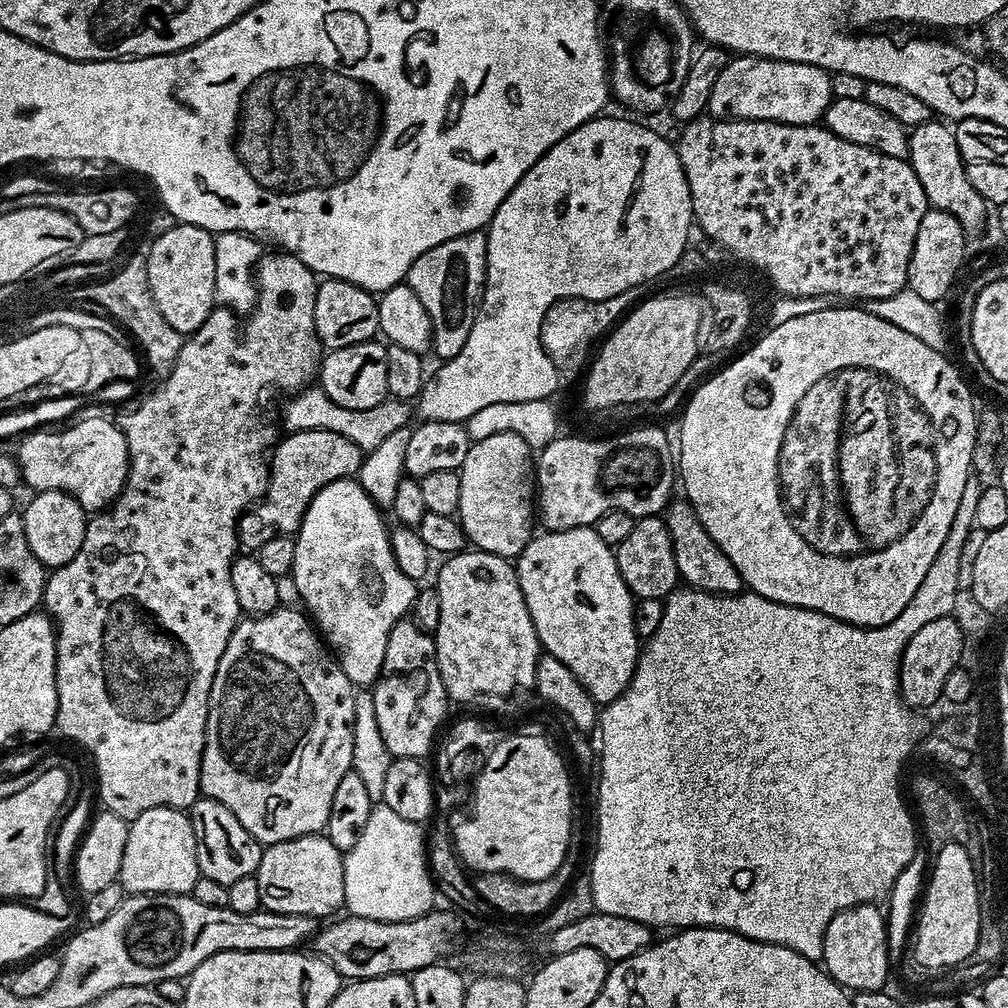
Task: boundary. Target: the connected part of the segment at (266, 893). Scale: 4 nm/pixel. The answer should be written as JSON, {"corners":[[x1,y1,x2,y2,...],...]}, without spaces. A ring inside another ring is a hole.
{"corners":[[327,835,299,836,286,842,267,845,264,848,255,877,258,882,260,907,265,912,306,914,307,916,323,918,323,916,328,915,331,917,336,914,331,914,331,912,341,911,344,908,344,857,336,849,334,842,328,840]]}

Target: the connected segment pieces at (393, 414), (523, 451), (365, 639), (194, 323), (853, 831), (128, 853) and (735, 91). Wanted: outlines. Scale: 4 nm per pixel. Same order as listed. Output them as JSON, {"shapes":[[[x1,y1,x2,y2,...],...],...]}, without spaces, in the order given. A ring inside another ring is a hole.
{"shapes":[[[309,386,293,395,292,400,284,408,284,424,288,432,305,432,306,430,326,430,334,434,342,434,350,438,360,447,361,453,372,452,394,430,410,424,408,419,409,405,402,400,391,398,378,402,378,406,370,406,370,410,350,410,333,402,319,386]],[[494,434,491,438,482,438,469,447,464,465,459,468,462,482,462,496,458,519,468,535,469,545,481,552,492,552,495,556,515,558,532,541,534,529,534,497,536,477,534,475,534,452,518,434]],[[356,478,335,480,314,494,300,528,294,534,294,566,290,574,294,582,298,582,300,604,326,637,332,655,342,666,342,674,346,674,354,686,376,683,382,670,382,658,386,658,390,630,411,613,418,591,417,581,399,569,391,546,390,528,384,525,380,515,382,509,371,500]],[[176,223,150,244,146,252,150,294,166,322,181,334,191,334,206,322,217,303,216,241,213,233,193,224]],[[966,484,968,492,962,490,964,504,958,504,958,510,954,510,954,522,950,522,950,530,946,538,942,541,942,547,938,550,938,555,934,557,934,562,930,562,930,570,926,570,926,578,922,578,922,586,918,586,918,594,910,598,910,606,894,618,886,626,877,628,859,628,853,624,842,622,838,618,830,618,821,612,806,610,798,606,786,606,785,604,774,604,770,598,757,596,751,590,741,590,734,596,716,596,713,592,703,592,697,588,687,586,677,587,672,593,664,597,664,609,662,610,662,623,658,625,658,630,643,641,640,657,636,663,634,674,626,686,626,690,618,698,614,698,609,704,603,705,602,711,598,716,598,733,600,732,600,748,598,744,598,756,600,752,600,789,596,792,596,853,592,856,592,876,590,883,595,911,605,912,606,914,618,914,622,918,634,918,634,922,642,922,651,926,653,929,668,928,664,930,683,930,686,928,725,928,731,932,742,934,751,940,757,940,763,944,777,944,783,948,794,950,802,954,808,960,819,961,824,950,824,935,826,926,830,926,830,918,838,914,842,909,859,904,876,904,883,901,889,895,894,886,895,879,901,874,907,863,918,852,916,846,916,832,918,836,918,824,908,813,908,808,904,805,904,800,900,797,900,767,904,764,904,759,916,748,916,743,924,736,924,724,926,720,919,711,913,710,904,703,900,697,900,659,914,634,922,630,922,626,927,626,934,622,934,618,952,616,956,608,956,595,960,592,960,571,965,571,966,556,964,551,968,548,968,539,974,533,974,509,978,507,976,492,982,494,985,485,976,488,976,484]],[[151,808,146,810,146,814,138,814,138,818,129,823,126,850,122,854,122,866,118,877,125,893,169,892,182,896,191,893,194,882,199,876,194,826,192,817,187,811,178,808]],[[737,55,718,74,714,90,710,90,708,112,717,120,769,120,783,124,815,124,823,121,824,111,832,105,832,73,806,62,767,60,761,56]]]}

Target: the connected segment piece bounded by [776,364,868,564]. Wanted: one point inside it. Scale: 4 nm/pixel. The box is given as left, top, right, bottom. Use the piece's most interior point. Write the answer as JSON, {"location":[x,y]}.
{"location":[824,400]}

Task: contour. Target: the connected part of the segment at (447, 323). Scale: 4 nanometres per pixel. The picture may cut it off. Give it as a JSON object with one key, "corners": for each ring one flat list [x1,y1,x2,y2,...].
{"corners":[[483,231,471,232,458,238,450,238,450,242,434,246,434,250,426,250,426,254,419,256,410,266,406,282,414,290,414,294,418,294,422,306,426,306,426,314,430,314,431,351,437,352,441,361,454,358,458,350,466,346,466,338,470,335,470,326,474,326,474,318,484,291,487,253,487,235]]}

